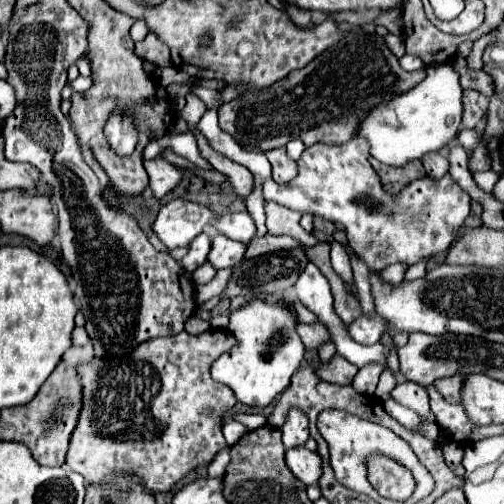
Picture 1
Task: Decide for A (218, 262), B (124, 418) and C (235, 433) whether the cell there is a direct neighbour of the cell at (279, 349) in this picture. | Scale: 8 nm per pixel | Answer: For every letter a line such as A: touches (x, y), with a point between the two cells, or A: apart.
A: apart
B: touches (217, 358)
C: apart

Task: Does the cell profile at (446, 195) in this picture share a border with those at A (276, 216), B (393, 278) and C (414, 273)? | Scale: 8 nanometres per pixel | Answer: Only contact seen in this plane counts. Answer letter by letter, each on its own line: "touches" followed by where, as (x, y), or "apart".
A: touches (279, 205)
B: touches (393, 264)
C: touches (419, 262)

